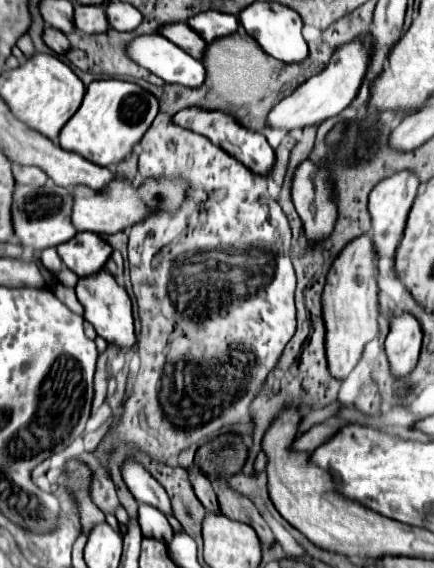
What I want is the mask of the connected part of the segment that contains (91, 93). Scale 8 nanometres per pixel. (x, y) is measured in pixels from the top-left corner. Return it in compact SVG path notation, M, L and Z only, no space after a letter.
M119 79L93 81L87 87L79 111L61 129L59 145L67 151L75 151L77 155L83 155L87 161L101 167L119 163L125 159L125 155L131 153L133 145L151 127L153 119L157 117L157 111L159 111L157 99L135 83L119 81Z

